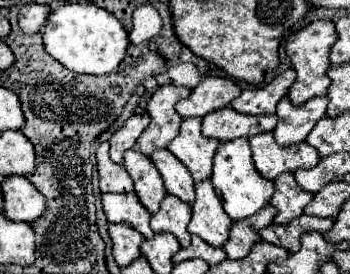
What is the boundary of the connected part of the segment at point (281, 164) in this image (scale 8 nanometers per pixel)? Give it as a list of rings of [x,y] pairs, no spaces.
[[[259,133],[251,137],[249,143],[257,171],[271,181],[275,181],[283,171],[295,173],[297,169],[309,169],[319,161],[319,153],[305,141],[281,147],[275,143],[273,133]]]

